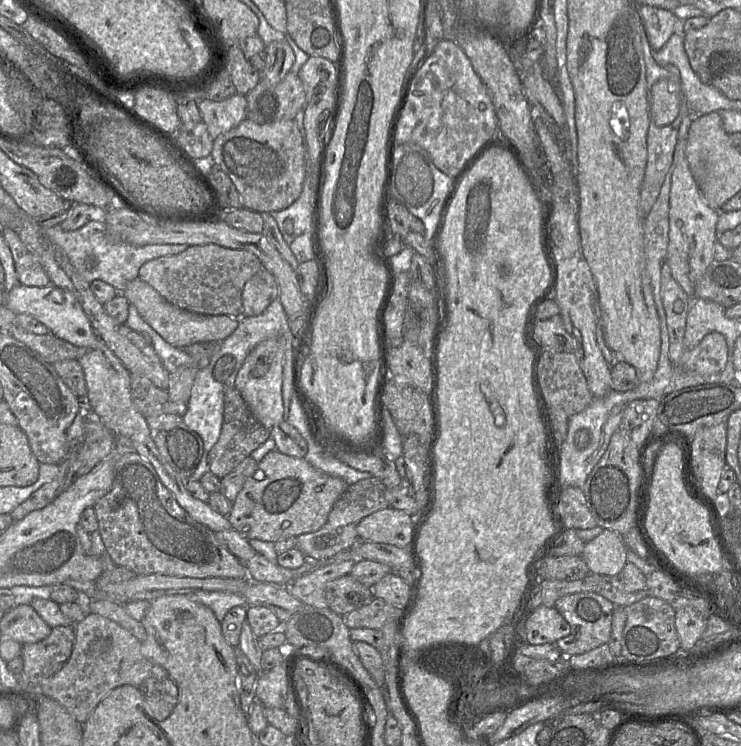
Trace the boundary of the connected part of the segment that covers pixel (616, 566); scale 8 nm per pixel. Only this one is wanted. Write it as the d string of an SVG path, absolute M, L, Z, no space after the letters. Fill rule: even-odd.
M609 529L585 543L581 554L591 573L617 576L625 564L627 547L622 536Z

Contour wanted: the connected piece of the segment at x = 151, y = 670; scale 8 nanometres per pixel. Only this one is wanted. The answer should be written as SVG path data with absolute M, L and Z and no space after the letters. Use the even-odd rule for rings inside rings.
M88 613L74 627L76 641L69 661L58 673L40 684L40 692L61 704L79 723L84 724L98 704L115 688L139 686L151 674L167 675L164 669L142 655L142 642L116 622Z

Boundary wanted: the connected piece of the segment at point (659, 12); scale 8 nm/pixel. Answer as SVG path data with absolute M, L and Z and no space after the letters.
M641 5L637 6L637 12L653 51L660 50L673 33L685 34L683 21L678 20L672 11Z

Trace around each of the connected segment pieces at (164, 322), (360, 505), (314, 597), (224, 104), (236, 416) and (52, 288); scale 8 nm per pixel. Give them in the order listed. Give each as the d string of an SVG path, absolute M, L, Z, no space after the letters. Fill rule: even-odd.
M139 277L130 281L123 293L130 304L135 305L141 317L169 344L187 347L194 343L222 342L238 327L239 318L228 315L193 313L169 303L151 285Z
M374 476L349 485L333 505L325 525L315 532L297 536L295 547L307 559L313 560L328 559L343 550L349 549L359 539L356 530L359 522L366 516L389 507L386 489L382 481Z
M347 560L322 566L296 578L286 585L287 590L306 605L329 608L325 598L326 584L344 575L349 575L355 563L354 560Z
M238 93L222 101L202 100L198 107L213 140L247 118L246 96Z
M236 387L226 389L221 434L208 457L210 472L219 479L224 478L270 436L271 430L267 429L255 418Z
M18 283L10 291L4 306L16 314L29 314L33 316L47 326L51 334L74 346L91 349L95 348L100 342L99 336L73 291L68 291L52 284L46 287L30 287Z

